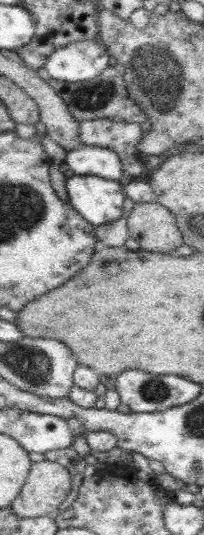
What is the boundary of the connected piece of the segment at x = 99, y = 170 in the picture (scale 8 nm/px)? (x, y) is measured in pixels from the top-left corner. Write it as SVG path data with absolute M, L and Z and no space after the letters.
M82 145L67 151L63 166L77 175L92 175L122 182L127 180L121 158L108 148Z

